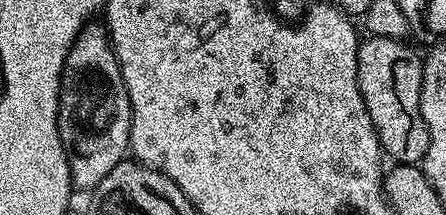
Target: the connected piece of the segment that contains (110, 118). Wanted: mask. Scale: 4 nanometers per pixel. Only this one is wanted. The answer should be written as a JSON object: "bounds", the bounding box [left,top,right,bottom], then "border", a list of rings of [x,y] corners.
{"bounds":[57,24,131,191],"border":[[[86,24],[73,41],[73,47],[65,61],[65,71],[61,73],[61,99],[57,105],[57,127],[61,133],[61,143],[69,157],[69,171],[74,187],[78,191],[92,191],[126,157],[131,132],[131,100],[123,84],[121,69],[109,41],[104,25]]]}

